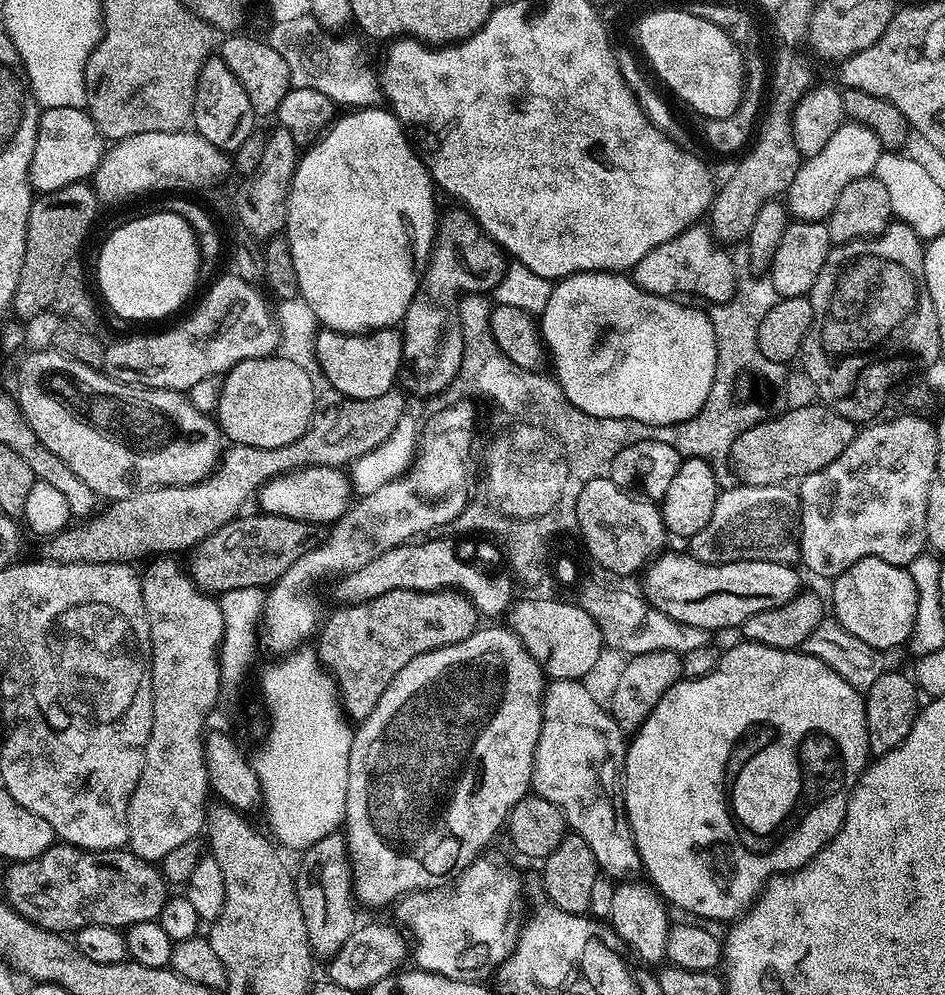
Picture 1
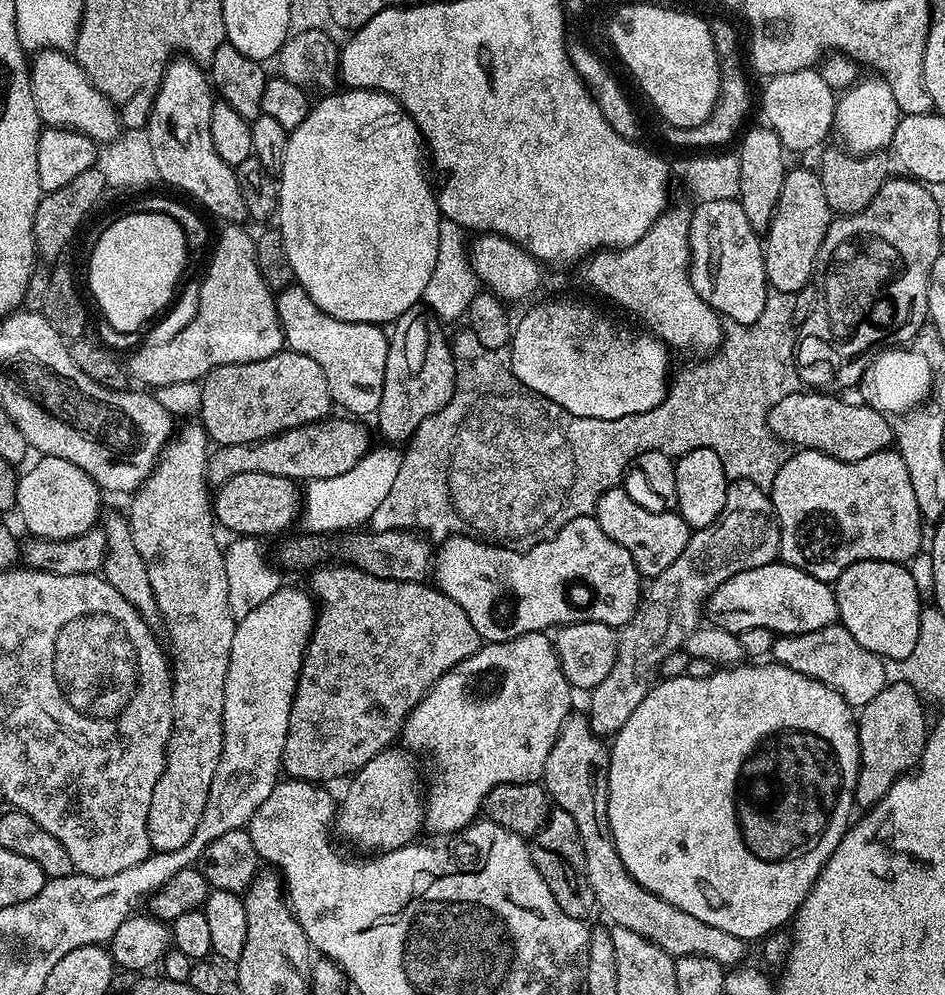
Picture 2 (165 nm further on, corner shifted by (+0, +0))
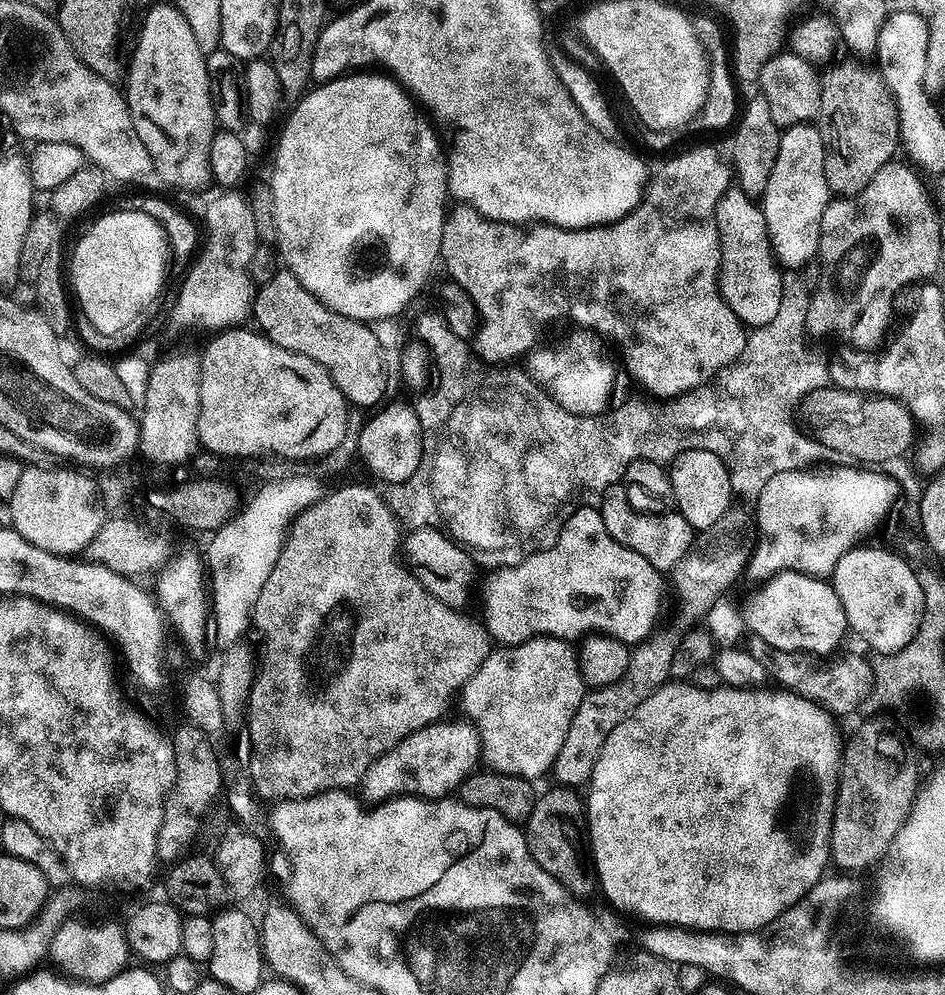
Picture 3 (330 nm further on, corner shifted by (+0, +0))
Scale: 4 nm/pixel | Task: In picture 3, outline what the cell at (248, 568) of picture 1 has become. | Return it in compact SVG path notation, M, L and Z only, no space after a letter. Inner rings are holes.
M417 528L407 533L404 552L406 563L418 582L422 582L422 586L426 586L426 590L430 590L430 594L434 594L438 602L457 610L467 609L472 587L476 584L476 564L461 545L436 528Z

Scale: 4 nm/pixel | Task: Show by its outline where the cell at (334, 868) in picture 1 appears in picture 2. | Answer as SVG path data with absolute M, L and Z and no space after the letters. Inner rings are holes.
M389 746L374 754L374 758L347 781L344 801L339 801L334 817L335 831L364 848L372 848L368 850L390 852L413 843L424 820L420 768L415 759L417 757L411 751L400 746Z

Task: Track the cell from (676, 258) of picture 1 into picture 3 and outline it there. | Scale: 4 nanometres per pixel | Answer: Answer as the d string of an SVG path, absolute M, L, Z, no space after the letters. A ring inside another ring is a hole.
M733 186L716 207L716 225L720 230L720 292L749 329L766 326L782 306L784 272L772 249L764 209L739 186Z

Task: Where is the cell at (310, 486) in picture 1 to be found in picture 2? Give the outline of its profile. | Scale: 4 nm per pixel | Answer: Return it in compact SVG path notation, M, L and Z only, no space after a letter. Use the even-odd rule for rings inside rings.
M234 474L215 489L211 505L215 523L221 529L229 528L237 537L265 538L290 527L295 520L297 523L302 512L302 492L297 481L274 474Z

